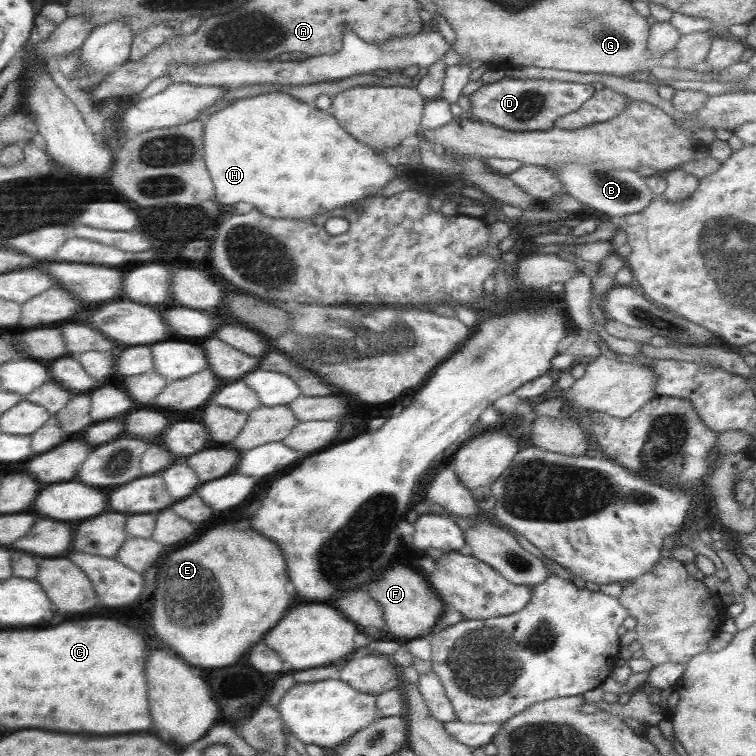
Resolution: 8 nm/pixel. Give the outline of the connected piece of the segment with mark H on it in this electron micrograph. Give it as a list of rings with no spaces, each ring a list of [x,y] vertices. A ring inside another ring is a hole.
[[[265,91],[254,92],[246,96],[238,96],[228,100],[225,104],[215,107],[209,112],[209,120],[203,124],[203,162],[205,168],[213,182],[213,192],[215,192],[215,200],[219,204],[235,204],[235,202],[247,202],[251,206],[255,206],[257,212],[269,216],[269,218],[293,218],[295,220],[303,220],[315,214],[323,214],[335,208],[345,208],[345,206],[359,208],[355,204],[359,204],[359,200],[367,198],[367,196],[376,196],[381,188],[391,182],[397,174],[395,167],[387,164],[384,153],[377,153],[373,149],[361,141],[355,140],[353,136],[345,132],[344,128],[337,123],[329,113],[323,112],[315,108],[311,103],[305,103],[285,93]]]

